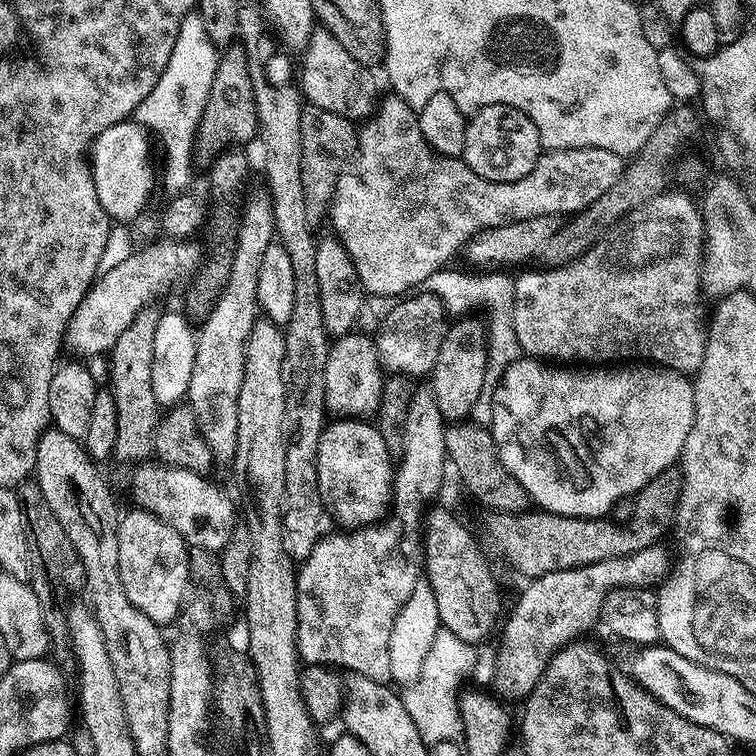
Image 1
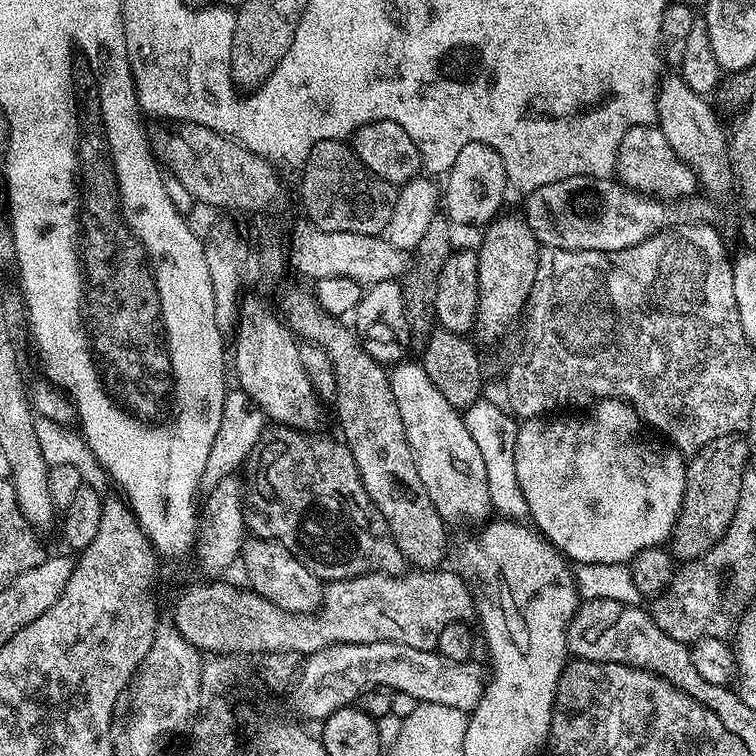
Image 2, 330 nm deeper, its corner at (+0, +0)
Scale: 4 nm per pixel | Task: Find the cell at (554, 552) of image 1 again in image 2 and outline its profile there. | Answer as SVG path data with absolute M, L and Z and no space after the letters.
M729 434L714 438L714 442L699 448L687 461L684 497L670 537L670 551L677 561L687 562L705 556L726 534L746 482L744 468L748 464L750 445L741 436Z

